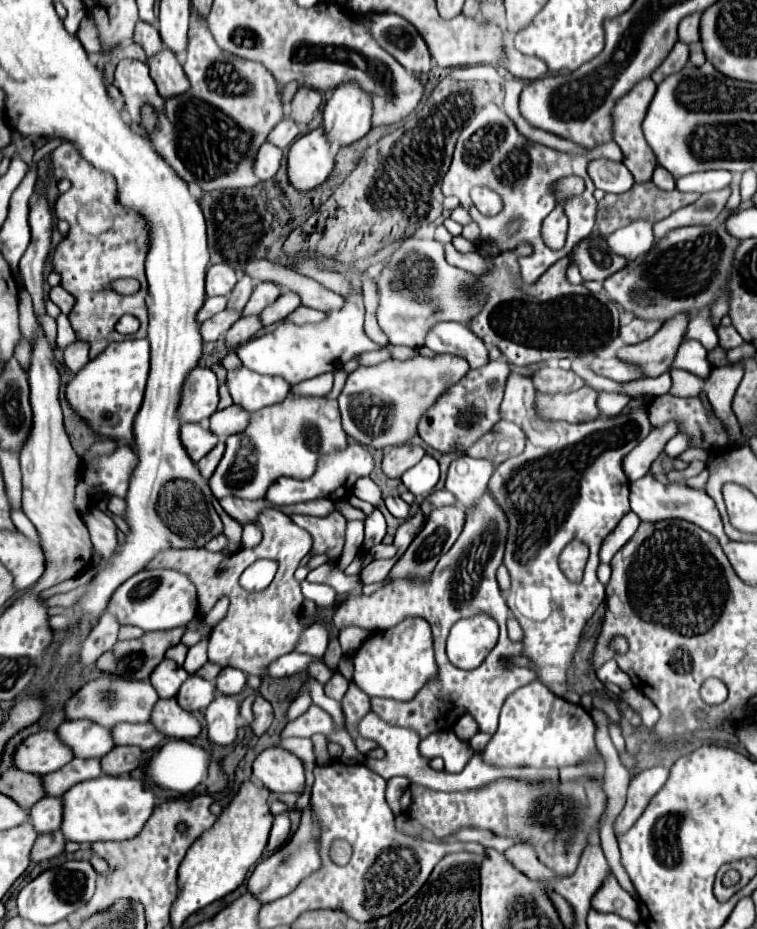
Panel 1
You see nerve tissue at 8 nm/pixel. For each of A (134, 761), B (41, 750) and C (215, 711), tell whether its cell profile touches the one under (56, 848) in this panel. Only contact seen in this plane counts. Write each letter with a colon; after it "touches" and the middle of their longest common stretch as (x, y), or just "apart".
A: apart
B: apart
C: apart

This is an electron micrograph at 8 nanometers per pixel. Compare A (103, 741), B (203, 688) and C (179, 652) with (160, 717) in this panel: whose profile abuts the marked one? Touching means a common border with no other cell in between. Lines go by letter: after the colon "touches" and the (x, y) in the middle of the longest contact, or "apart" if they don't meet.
A: apart
B: touches (181, 707)
C: apart

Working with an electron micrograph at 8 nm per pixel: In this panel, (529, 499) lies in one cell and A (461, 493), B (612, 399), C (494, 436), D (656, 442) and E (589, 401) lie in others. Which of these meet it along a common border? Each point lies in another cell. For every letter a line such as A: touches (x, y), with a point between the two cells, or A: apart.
A: touches (491, 477)
B: touches (612, 416)
C: touches (518, 454)
D: touches (629, 452)
E: touches (560, 420)

